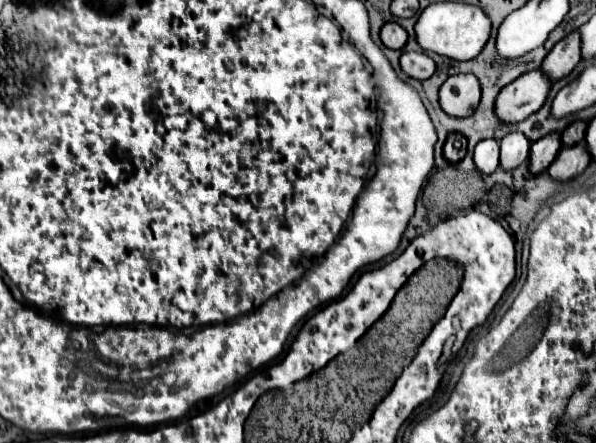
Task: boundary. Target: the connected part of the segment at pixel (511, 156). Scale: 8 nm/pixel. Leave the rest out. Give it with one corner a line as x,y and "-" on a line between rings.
513,131
501,139
501,167
515,169
529,157
531,141
521,133

